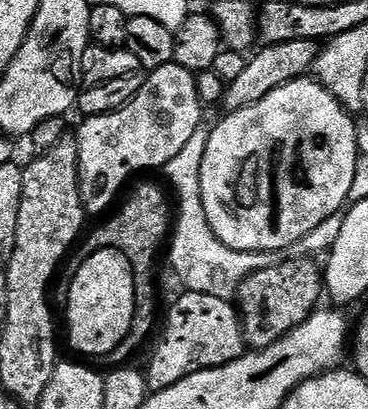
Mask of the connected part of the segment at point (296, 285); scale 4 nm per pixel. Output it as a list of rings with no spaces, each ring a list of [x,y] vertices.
[[[311,257],[298,259],[296,262],[284,263],[284,265],[273,269],[254,272],[240,284],[236,305],[240,314],[245,344],[251,350],[264,350],[266,347],[273,346],[274,343],[284,338],[290,330],[306,323],[306,319],[310,319],[313,313],[317,312],[318,306],[321,304],[321,302],[319,303],[320,296],[322,298],[325,296],[326,286],[321,266],[318,267],[315,263],[317,262]]]

